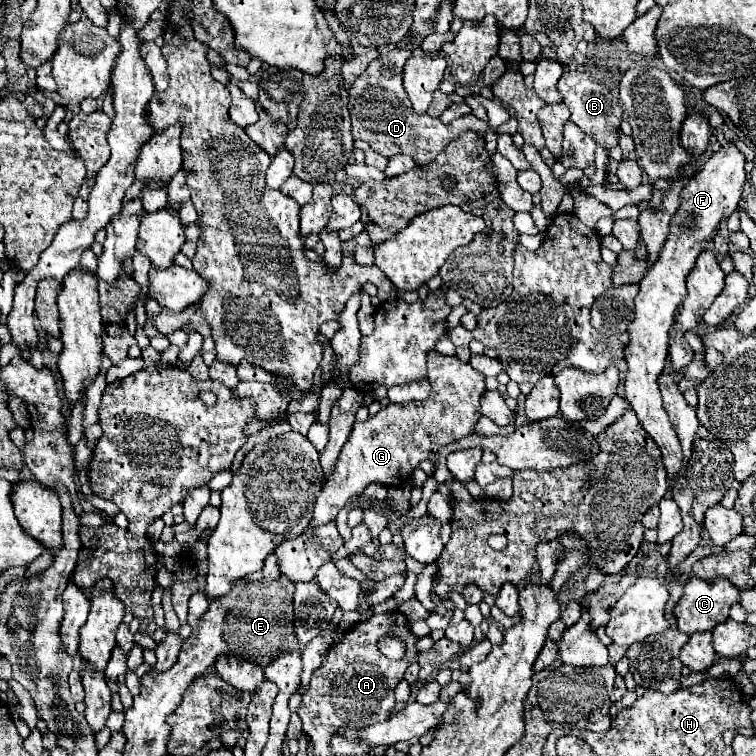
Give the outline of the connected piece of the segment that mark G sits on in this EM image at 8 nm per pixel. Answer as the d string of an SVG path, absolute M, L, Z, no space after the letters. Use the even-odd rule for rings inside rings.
M430 350L428 378L432 392L426 400L388 404L368 420L354 422L352 434L340 452L336 468L324 482L322 494L316 500L312 526L334 522L336 514L348 504L348 500L362 494L370 482L380 482L384 486L404 484L428 452L438 452L442 446L472 434L480 416L480 396L486 392L484 376L472 370L470 364L462 364L456 356L442 356L436 350Z

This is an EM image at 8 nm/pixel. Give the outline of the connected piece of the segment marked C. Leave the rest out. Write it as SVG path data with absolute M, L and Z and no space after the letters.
M690 576L688 582L684 584L682 598L674 606L674 616L678 620L678 630L688 634L688 636L694 634L694 632L712 630L716 624L728 620L728 610L738 600L740 600L740 594L738 594L736 586L732 586L732 582L728 582L726 578L716 578L714 582L706 582L702 578Z

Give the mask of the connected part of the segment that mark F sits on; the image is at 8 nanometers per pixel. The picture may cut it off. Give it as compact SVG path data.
M728 140L728 144L722 146L716 154L712 154L710 160L694 174L694 178L686 182L686 186L680 192L680 208L670 220L668 240L654 266L644 274L640 282L640 292L634 300L636 316L628 326L630 342L628 346L624 346L624 358L628 364L628 372L624 378L626 400L630 402L632 410L638 414L642 428L654 438L654 442L662 450L670 486L674 486L674 474L680 470L682 448L676 432L672 430L668 414L662 406L660 386L658 386L658 378L664 372L666 356L668 356L668 332L670 326L674 324L674 316L686 294L684 278L692 270L698 254L708 246L708 242L712 242L720 224L738 208L744 182L746 182L744 164L746 164L744 154L736 148L734 140Z

